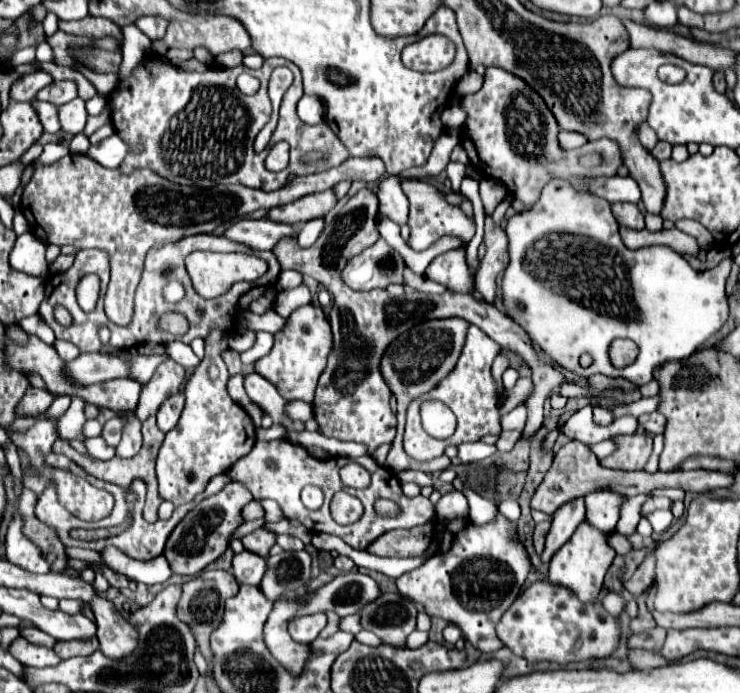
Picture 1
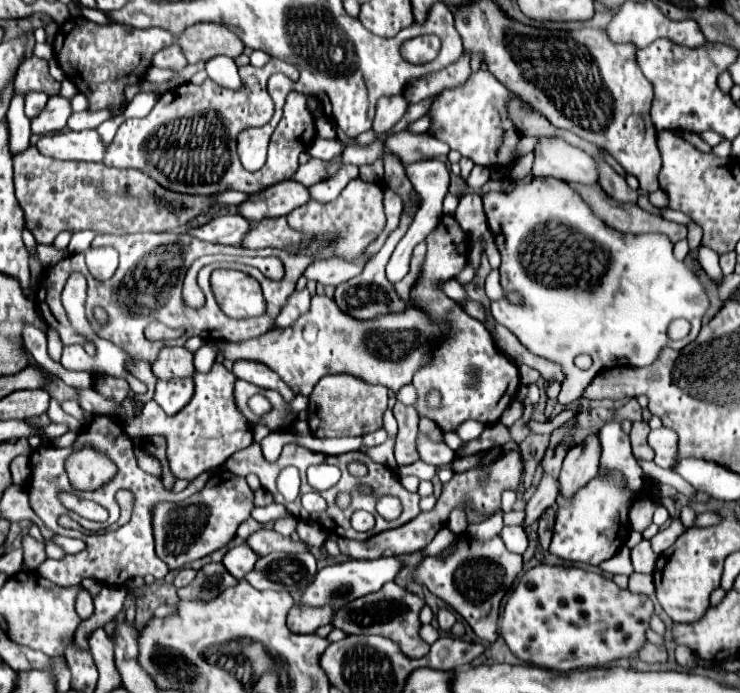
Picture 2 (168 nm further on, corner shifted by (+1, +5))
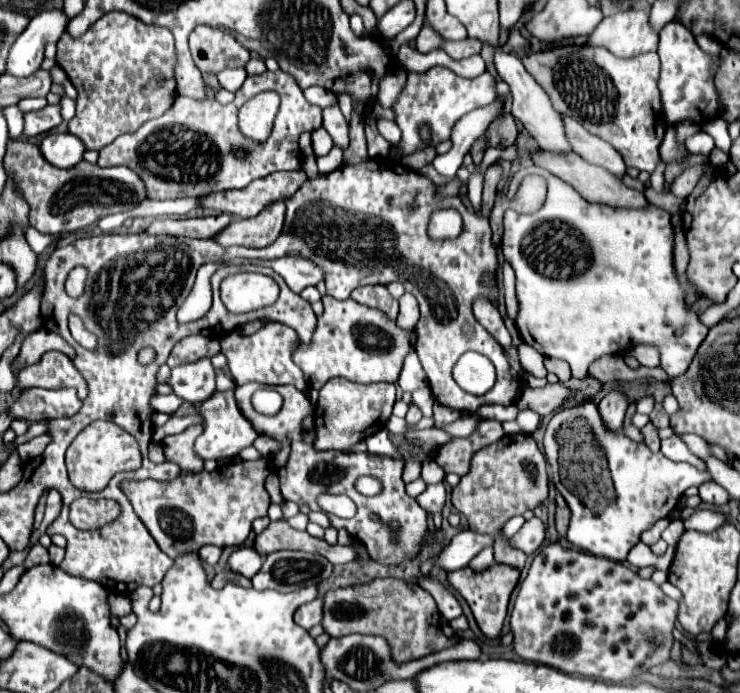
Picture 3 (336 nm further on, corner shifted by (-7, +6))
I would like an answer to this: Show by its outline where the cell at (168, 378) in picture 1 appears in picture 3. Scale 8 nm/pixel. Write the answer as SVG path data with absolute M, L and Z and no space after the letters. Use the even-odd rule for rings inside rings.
M196 334L196 336L188 336L188 338L180 340L172 348L172 354L166 364L170 368L180 366L180 364L192 364L202 358L212 358L218 352L220 352L220 342L216 338L206 338L202 334Z

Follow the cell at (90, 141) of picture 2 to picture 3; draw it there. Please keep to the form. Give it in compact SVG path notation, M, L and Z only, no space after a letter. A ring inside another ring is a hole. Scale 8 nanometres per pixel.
M66 132L66 134L48 134L42 144L40 150L44 154L44 158L58 166L58 168L70 168L78 162L82 162L86 146L82 144L82 140L78 140L78 136Z

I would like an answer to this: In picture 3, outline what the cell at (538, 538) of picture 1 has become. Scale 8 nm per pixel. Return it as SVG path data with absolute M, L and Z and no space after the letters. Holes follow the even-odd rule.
M556 496L556 532L558 532L560 536L566 534L568 516L570 516L570 512L568 512L568 506L566 506L564 498L562 498L562 496Z

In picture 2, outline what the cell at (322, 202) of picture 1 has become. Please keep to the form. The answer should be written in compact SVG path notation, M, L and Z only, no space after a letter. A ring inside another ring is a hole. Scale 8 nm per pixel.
M292 179L270 185L258 193L252 193L244 203L238 205L238 215L250 223L258 223L264 217L288 215L296 205L304 205L310 199L308 189Z

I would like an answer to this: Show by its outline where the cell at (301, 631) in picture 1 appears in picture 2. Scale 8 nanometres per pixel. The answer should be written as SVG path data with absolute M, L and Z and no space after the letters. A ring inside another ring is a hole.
M294 605L288 613L288 629L294 633L314 633L318 627L328 625L332 617L332 607L308 607Z

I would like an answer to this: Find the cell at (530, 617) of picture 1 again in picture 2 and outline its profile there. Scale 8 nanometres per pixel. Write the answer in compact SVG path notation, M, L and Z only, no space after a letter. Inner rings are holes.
M538 563L520 577L516 589L506 601L500 621L500 635L504 637L510 651L524 663L552 671L574 671L580 667L596 669L610 661L638 655L638 651L646 645L646 631L650 629L652 615L654 603L648 595L620 589L612 579L606 579L598 571Z

